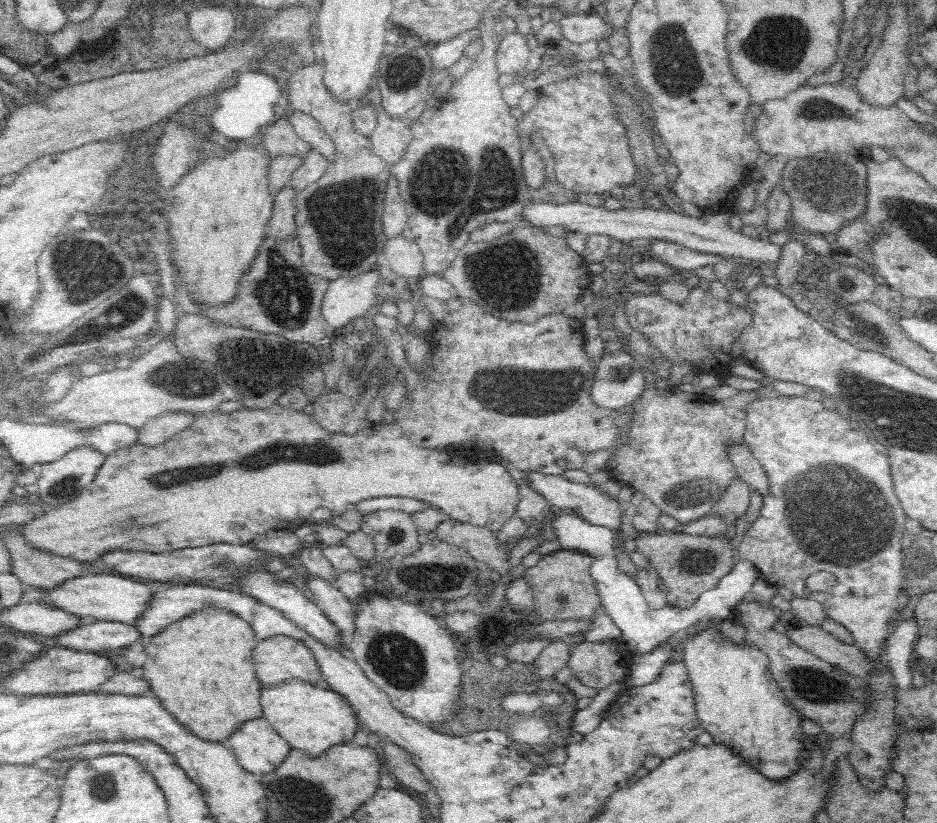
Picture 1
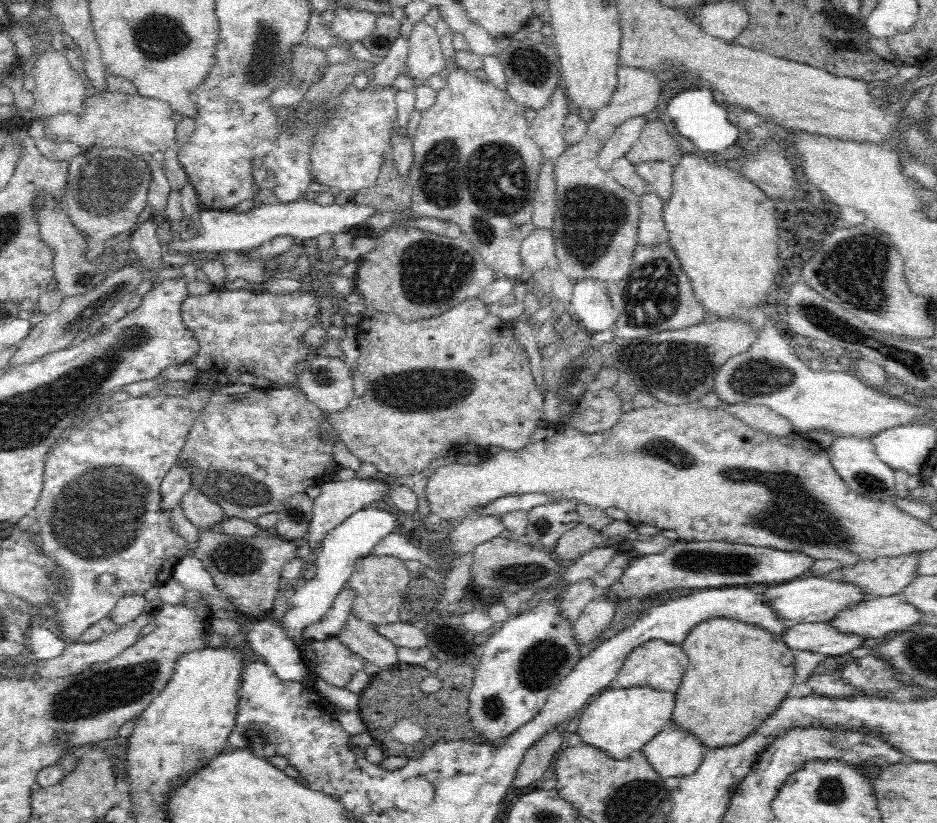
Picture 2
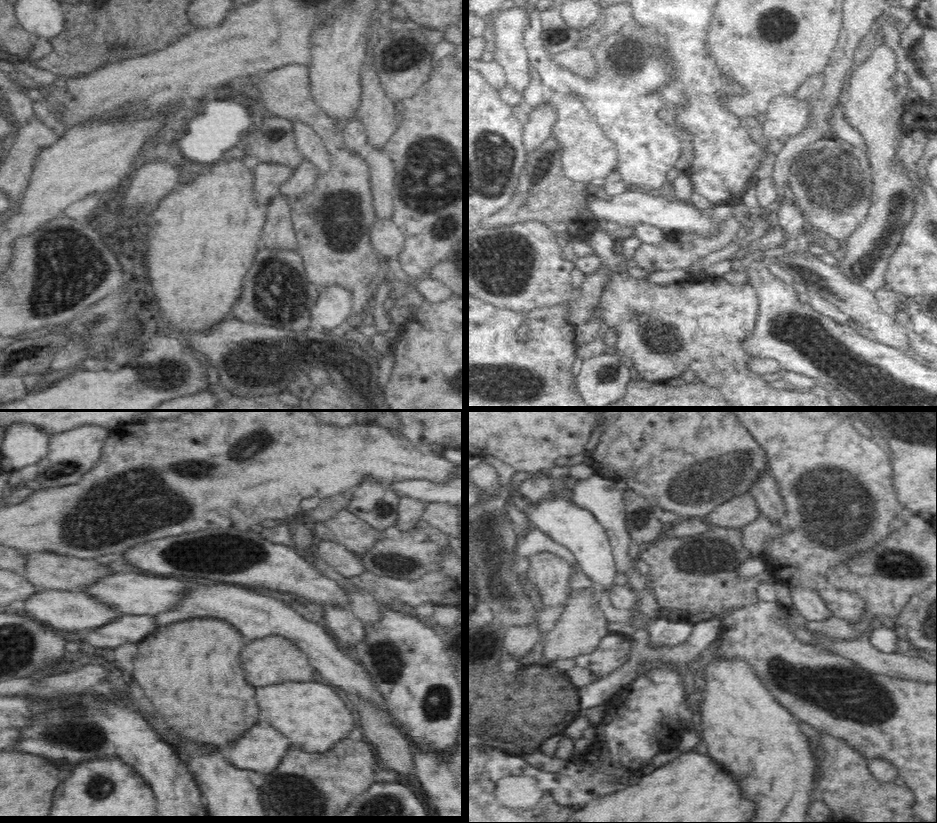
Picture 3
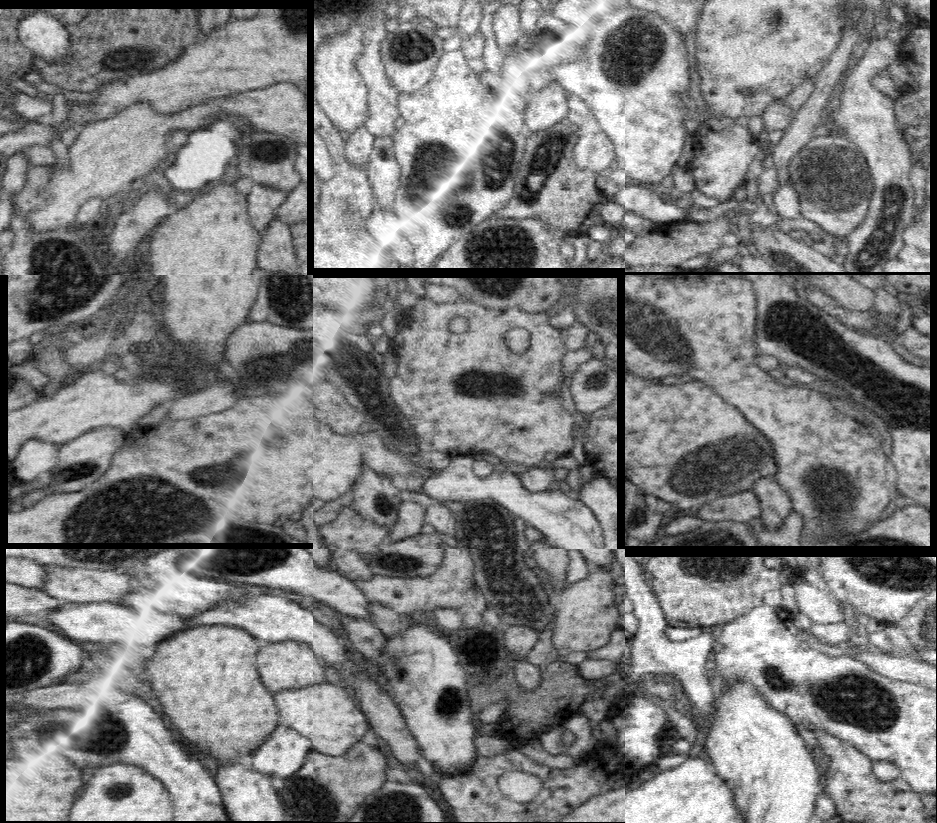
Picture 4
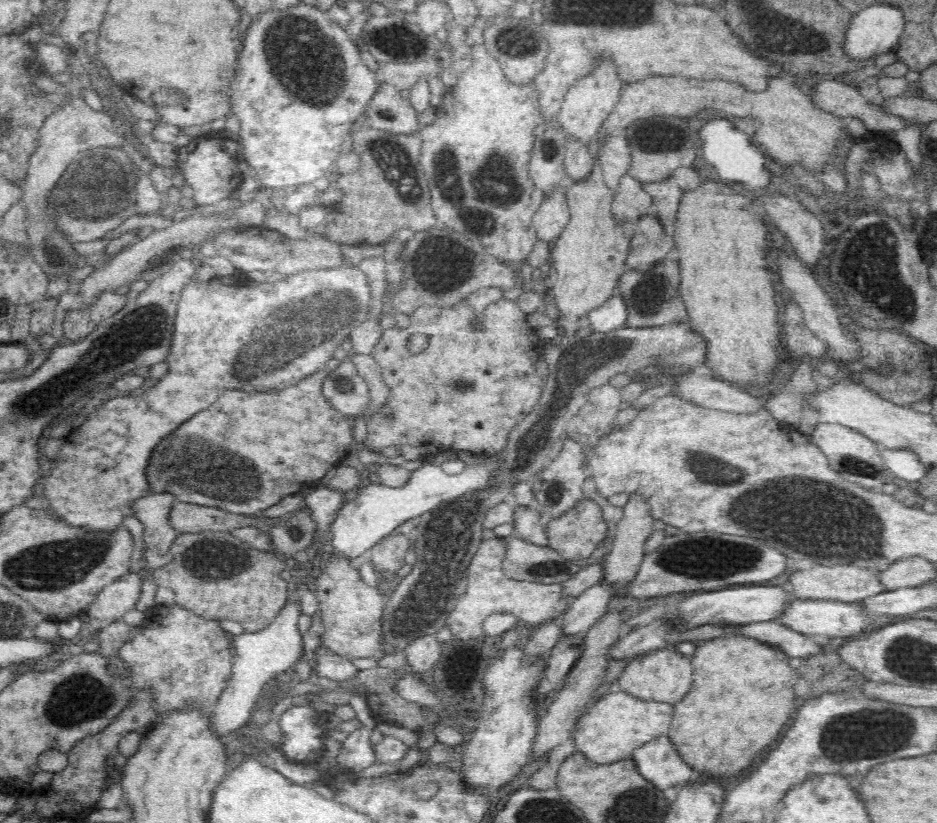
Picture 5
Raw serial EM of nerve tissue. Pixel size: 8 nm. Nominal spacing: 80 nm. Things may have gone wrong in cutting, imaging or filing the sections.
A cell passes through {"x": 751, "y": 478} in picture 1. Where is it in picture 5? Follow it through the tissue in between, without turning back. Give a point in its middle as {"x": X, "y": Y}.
{"x": 153, "y": 510}

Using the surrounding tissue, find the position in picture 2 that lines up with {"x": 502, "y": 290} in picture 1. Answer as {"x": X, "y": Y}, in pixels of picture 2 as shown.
{"x": 434, "y": 290}

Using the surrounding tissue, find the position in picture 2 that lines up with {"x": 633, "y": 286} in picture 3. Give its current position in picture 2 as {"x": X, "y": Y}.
{"x": 303, "y": 292}

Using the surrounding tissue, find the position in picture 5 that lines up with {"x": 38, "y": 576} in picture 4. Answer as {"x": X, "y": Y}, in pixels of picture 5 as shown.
{"x": 900, "y": 573}

